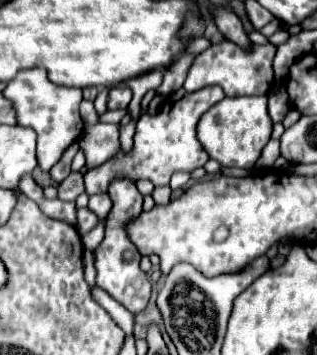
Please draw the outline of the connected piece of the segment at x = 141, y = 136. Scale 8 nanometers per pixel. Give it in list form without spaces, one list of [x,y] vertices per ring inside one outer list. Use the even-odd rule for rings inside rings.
[[[209,86],[209,88],[201,88],[201,92],[199,90],[191,92],[191,94],[185,92],[179,100],[173,102],[171,108],[169,108],[169,98],[167,98],[155,116],[143,114],[135,128],[135,138],[133,138],[135,144],[133,144],[133,152],[131,152],[129,160],[119,160],[119,156],[115,156],[115,160],[109,160],[109,162],[89,170],[85,174],[87,194],[91,196],[91,194],[107,192],[109,182],[115,176],[123,176],[123,174],[129,176],[131,180],[147,178],[155,186],[167,186],[175,172],[193,172],[195,168],[205,166],[209,156],[203,150],[201,142],[197,140],[197,124],[199,124],[201,116],[223,98],[225,98],[225,94],[219,86]]]

